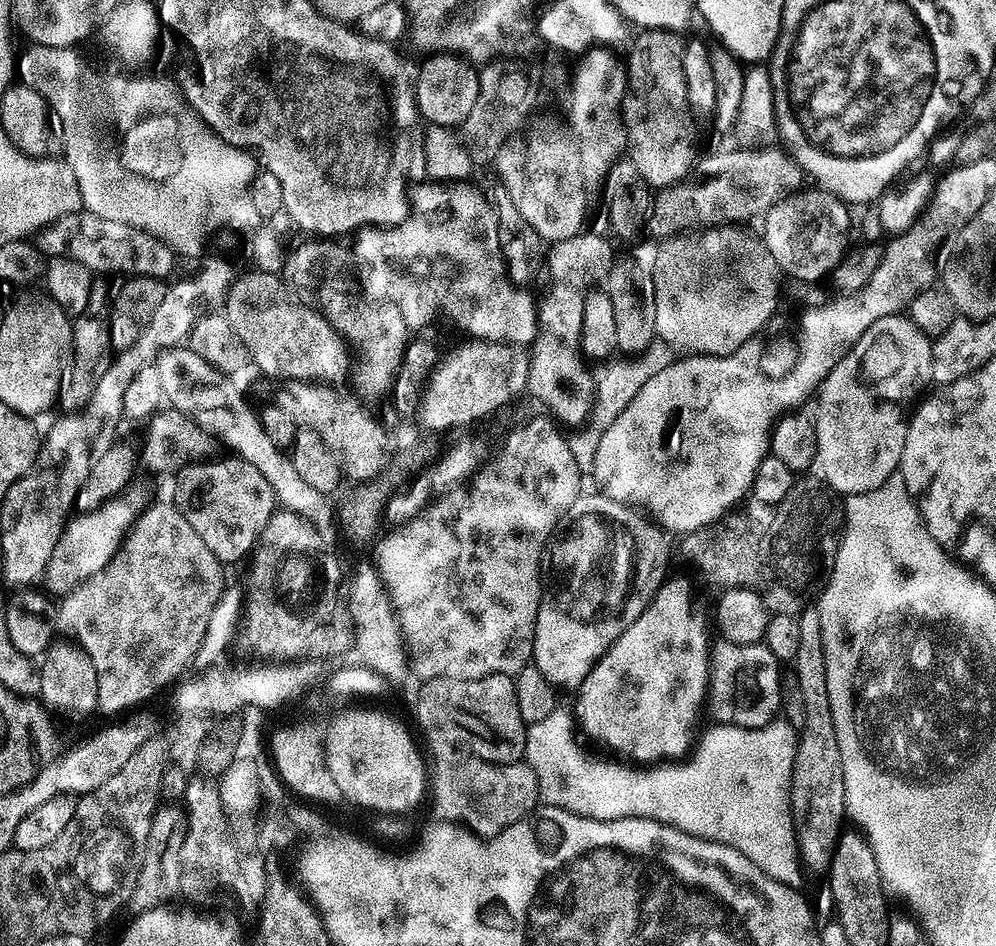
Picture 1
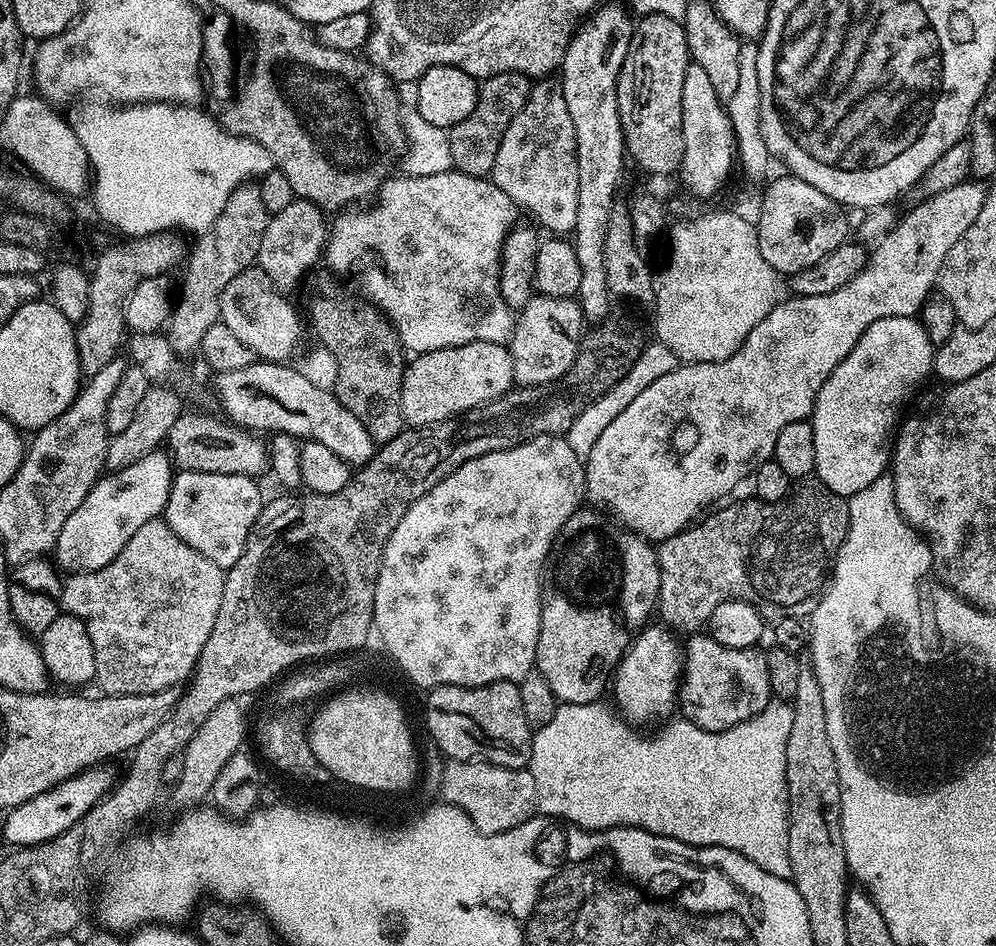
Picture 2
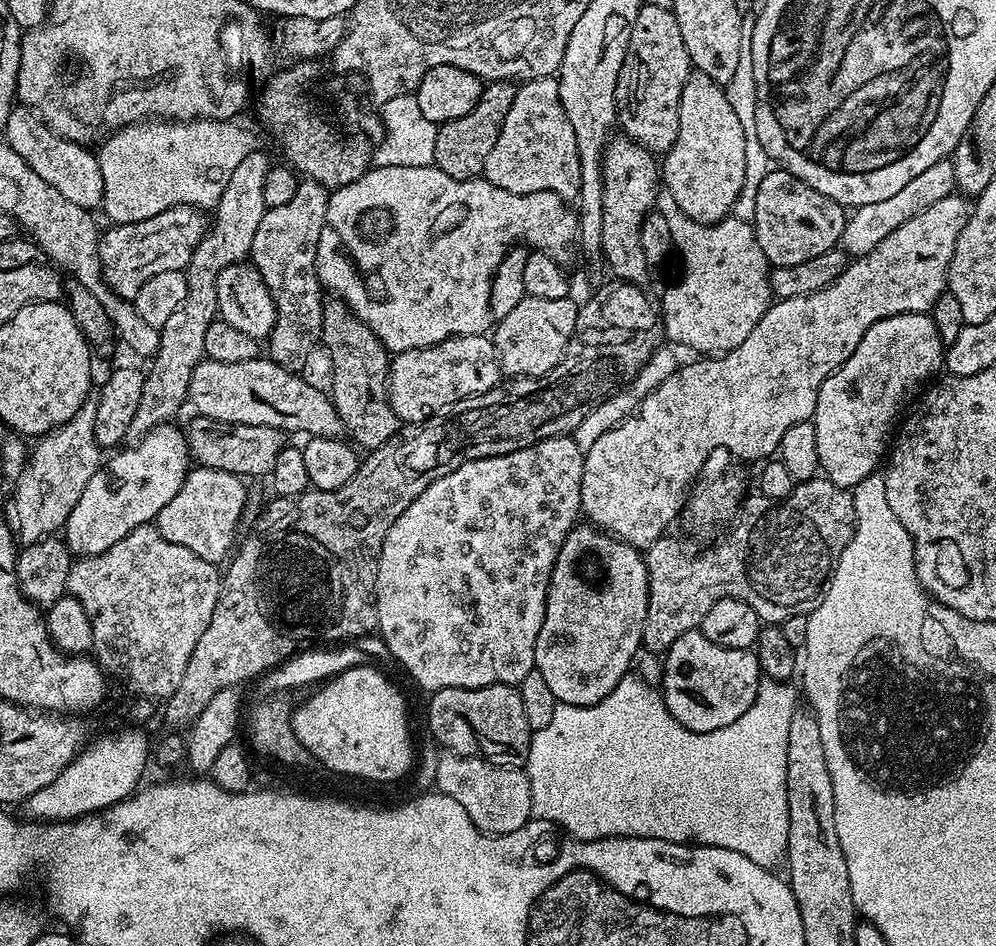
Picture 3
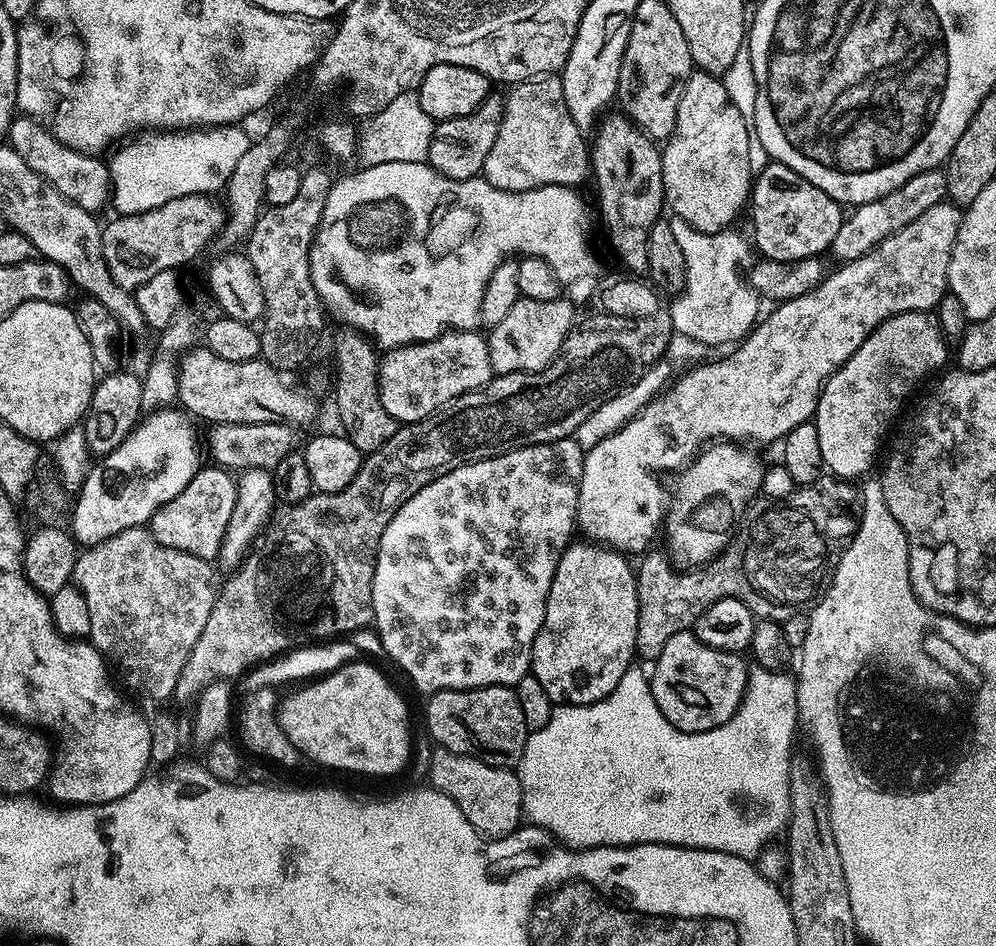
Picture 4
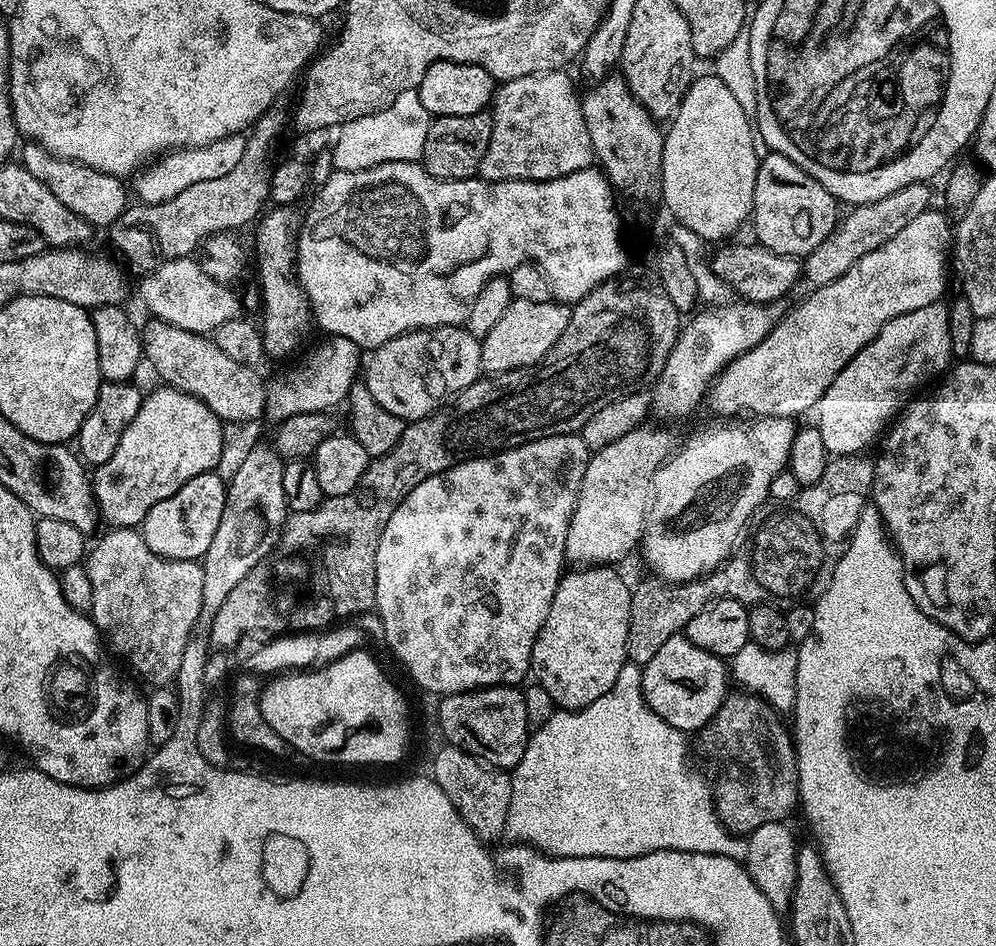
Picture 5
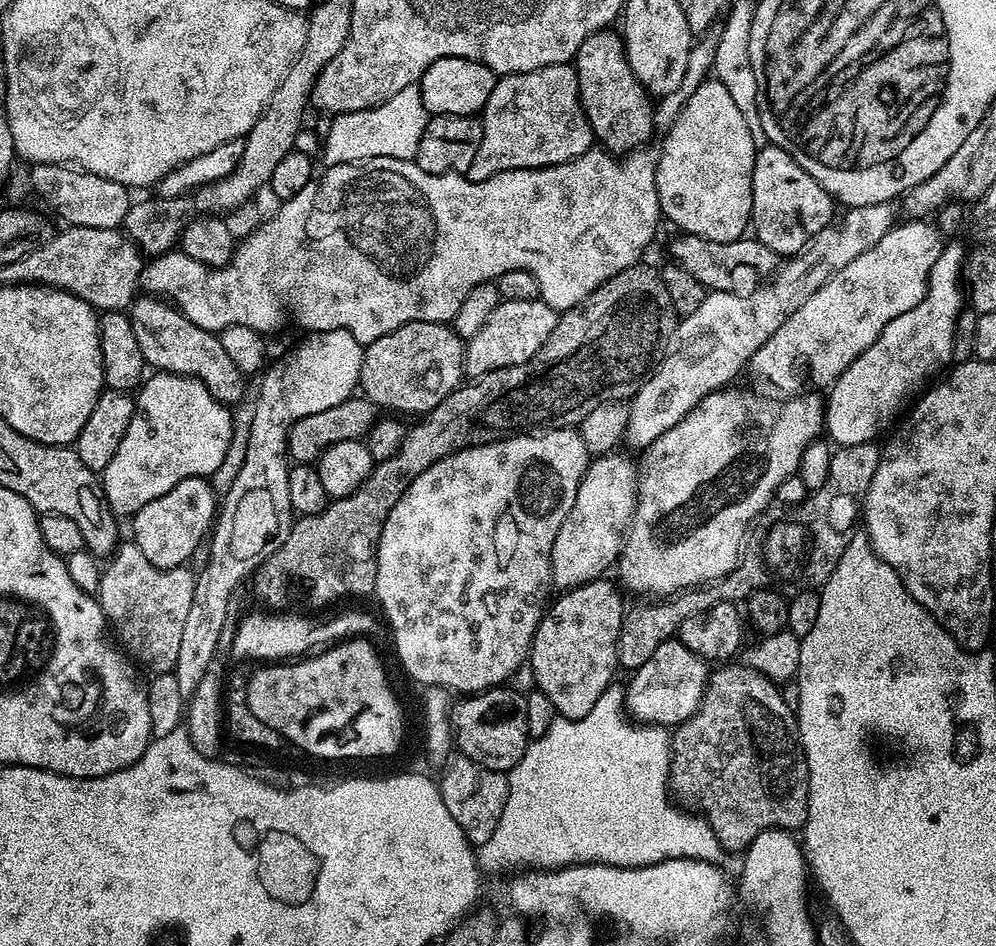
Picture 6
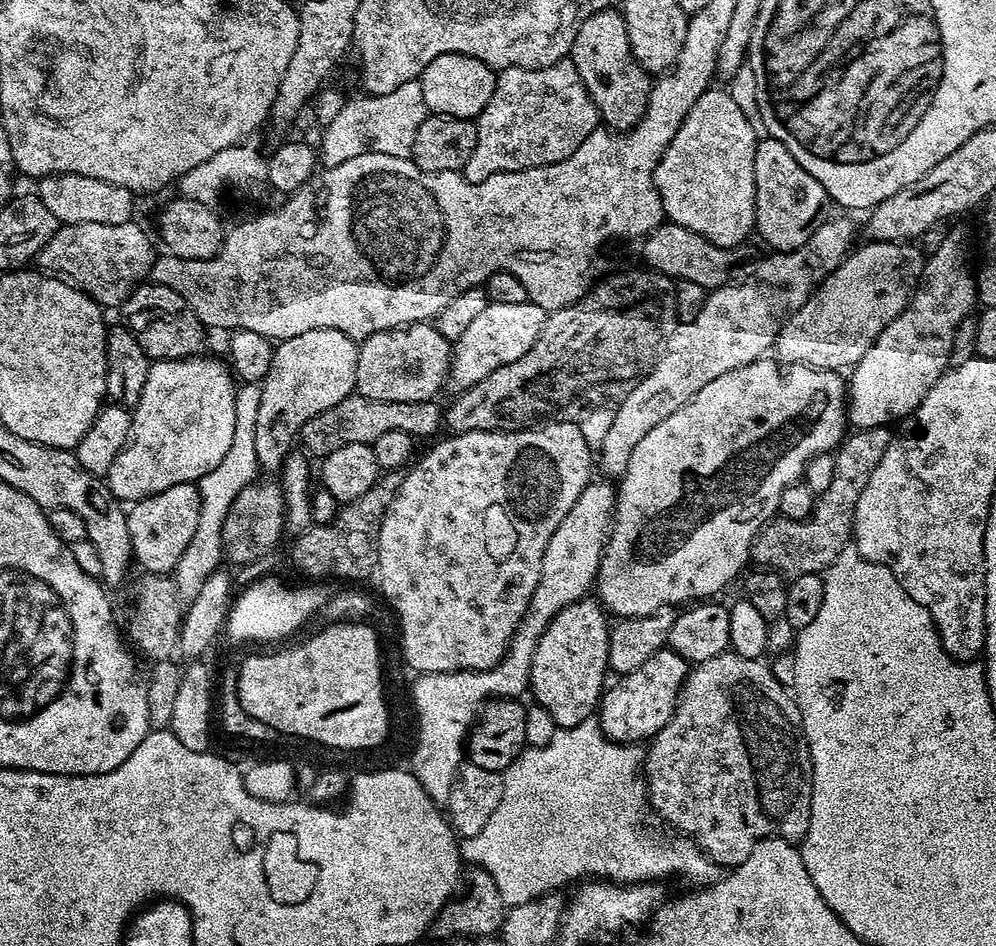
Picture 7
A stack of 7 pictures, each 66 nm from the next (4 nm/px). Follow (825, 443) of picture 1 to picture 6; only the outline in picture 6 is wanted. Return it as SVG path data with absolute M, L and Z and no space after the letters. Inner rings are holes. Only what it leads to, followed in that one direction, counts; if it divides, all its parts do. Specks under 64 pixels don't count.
M949 243L944 251L938 254L938 262L934 262L934 270L930 270L928 275L928 289L922 302L918 302L914 310L898 314L898 318L894 318L894 322L890 322L886 330L882 330L880 337L862 355L854 358L854 362L850 362L850 366L836 379L836 383L831 385L829 392L832 393L826 396L826 436L833 445L845 448L873 443L879 432L887 433L893 427L892 419L909 407L913 397L929 383L927 380L935 372L943 373L953 363L954 330L958 314L966 307L966 288L962 283L962 273L966 268L966 252L956 244L958 243Z

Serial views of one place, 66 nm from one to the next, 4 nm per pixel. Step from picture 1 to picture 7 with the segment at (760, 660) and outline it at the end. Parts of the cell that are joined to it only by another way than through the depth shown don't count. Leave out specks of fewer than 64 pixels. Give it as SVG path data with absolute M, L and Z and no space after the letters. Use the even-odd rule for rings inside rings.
M667 646L659 648L648 661L642 662L642 666L638 670L619 677L615 681L617 684L613 688L611 685L601 696L598 705L600 729L616 744L636 746L641 743L639 740L651 741L652 737L658 734L658 730L662 730L666 726L666 722L670 722L676 709L676 701L680 699L680 689L684 687L684 679L687 678L689 671L688 661L682 659L678 654L674 654L672 648Z

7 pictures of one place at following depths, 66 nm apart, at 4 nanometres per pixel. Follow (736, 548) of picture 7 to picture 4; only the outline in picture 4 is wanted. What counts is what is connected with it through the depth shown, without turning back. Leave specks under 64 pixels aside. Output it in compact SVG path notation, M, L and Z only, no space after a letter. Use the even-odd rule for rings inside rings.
M736 442L713 443L677 475L681 476L676 480L676 489L671 489L662 532L668 535L667 551L684 563L681 565L704 566L719 556L749 504L757 499L766 464L744 448Z

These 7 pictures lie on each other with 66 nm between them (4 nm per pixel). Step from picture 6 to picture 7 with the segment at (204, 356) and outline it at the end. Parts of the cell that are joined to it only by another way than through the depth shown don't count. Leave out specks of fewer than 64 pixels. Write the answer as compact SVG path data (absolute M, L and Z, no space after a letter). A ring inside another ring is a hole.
M155 282L136 285L118 312L124 315L123 327L128 328L138 338L138 346L147 354L149 361L180 360L184 356L195 356L203 353L205 325L190 310L186 298L170 290L170 286L162 286Z

